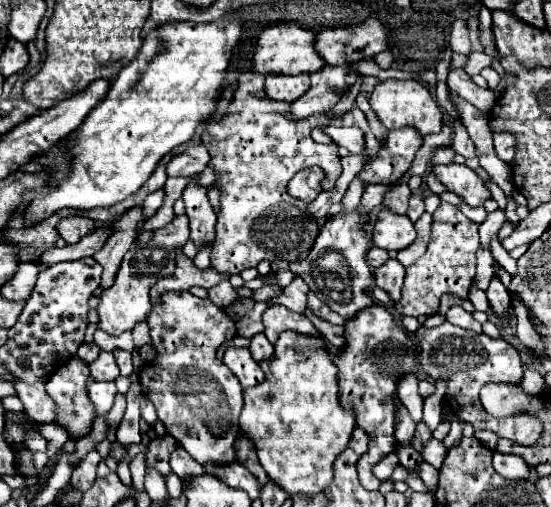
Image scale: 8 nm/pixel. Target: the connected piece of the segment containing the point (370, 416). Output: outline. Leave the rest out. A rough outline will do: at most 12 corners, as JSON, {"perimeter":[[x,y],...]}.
{"perimeter":[[384,305],[348,319],[332,359],[340,399],[370,435],[358,461],[396,449],[396,385],[418,369],[416,341]]}

